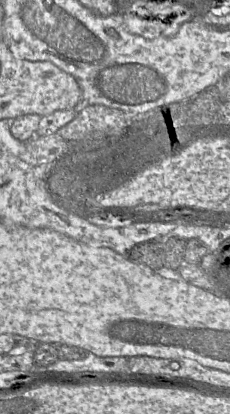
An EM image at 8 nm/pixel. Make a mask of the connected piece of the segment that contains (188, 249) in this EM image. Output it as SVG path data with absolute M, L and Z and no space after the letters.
M164 238L139 243L124 257L154 270L162 267L178 270L183 259L190 264L200 264L207 254L207 247L198 239Z

